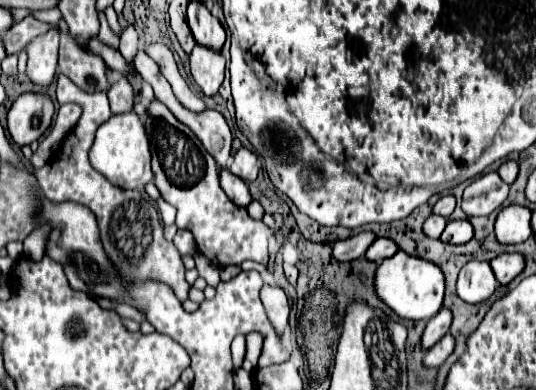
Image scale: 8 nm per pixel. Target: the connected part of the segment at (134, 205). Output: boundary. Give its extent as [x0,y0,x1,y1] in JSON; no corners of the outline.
[34,75,190,301]

